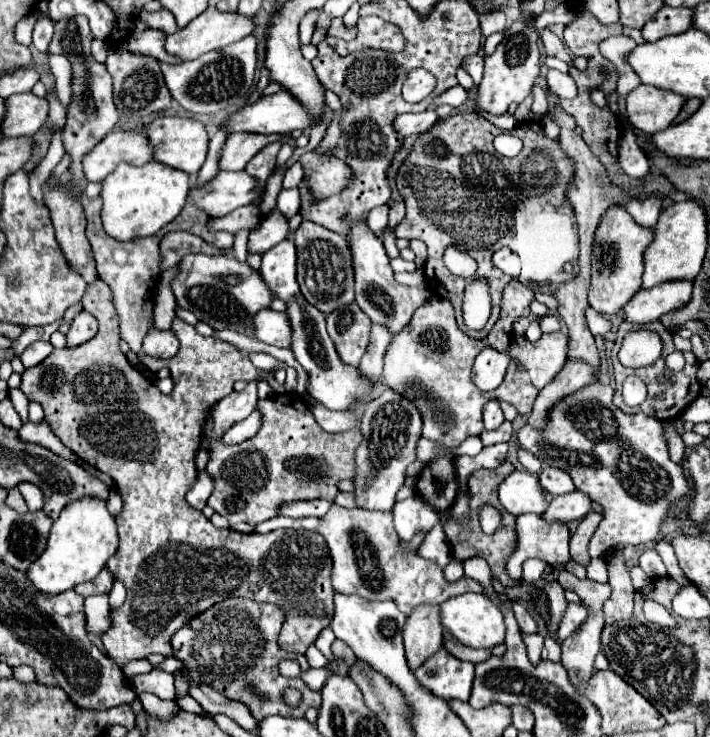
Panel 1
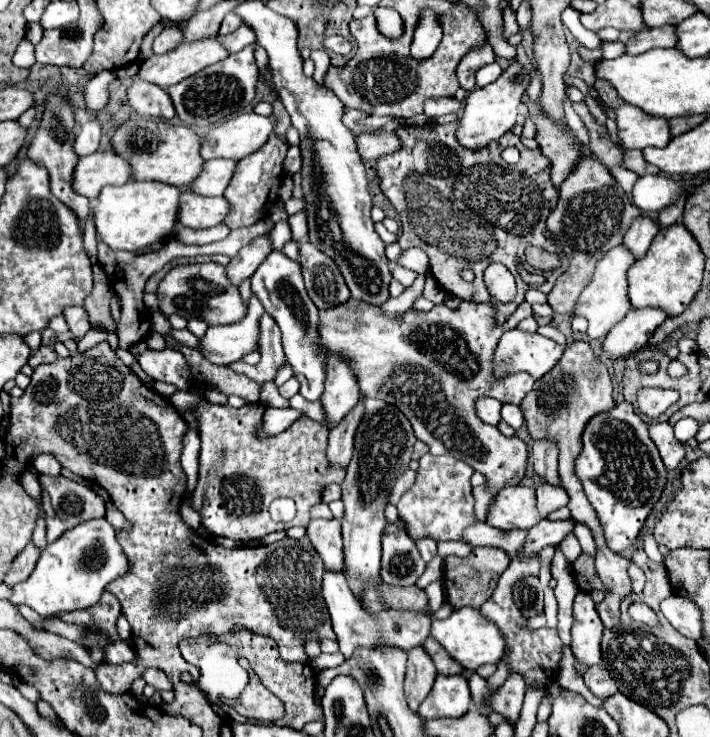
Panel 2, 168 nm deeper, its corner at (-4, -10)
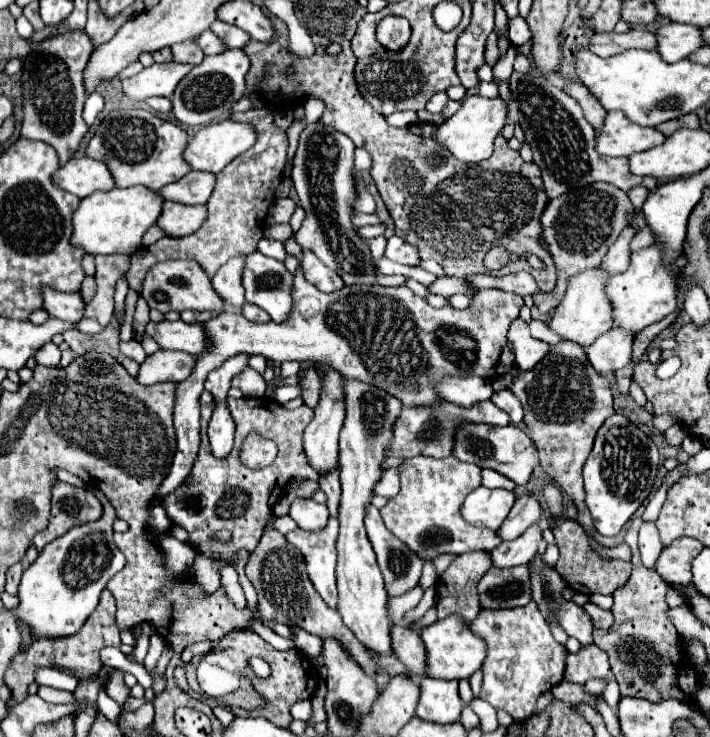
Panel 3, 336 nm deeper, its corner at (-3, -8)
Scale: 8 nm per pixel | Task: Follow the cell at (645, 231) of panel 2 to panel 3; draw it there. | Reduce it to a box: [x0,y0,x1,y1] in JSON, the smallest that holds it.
[599,226,635,276]

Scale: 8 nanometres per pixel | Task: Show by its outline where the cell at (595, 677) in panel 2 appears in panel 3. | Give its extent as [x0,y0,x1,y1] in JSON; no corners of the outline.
[603,678,619,710]

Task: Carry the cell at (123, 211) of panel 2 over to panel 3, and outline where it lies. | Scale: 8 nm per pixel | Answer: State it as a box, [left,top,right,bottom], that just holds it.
[71,188,163,254]

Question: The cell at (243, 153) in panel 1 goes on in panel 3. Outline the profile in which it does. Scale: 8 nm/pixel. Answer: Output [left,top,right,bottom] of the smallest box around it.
[159,172,215,204]

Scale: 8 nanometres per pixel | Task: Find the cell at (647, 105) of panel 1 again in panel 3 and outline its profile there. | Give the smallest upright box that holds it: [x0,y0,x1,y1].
[595,112,665,158]

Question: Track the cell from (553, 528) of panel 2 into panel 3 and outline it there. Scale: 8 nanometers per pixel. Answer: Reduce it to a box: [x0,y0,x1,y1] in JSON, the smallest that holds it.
[489,526,541,568]

